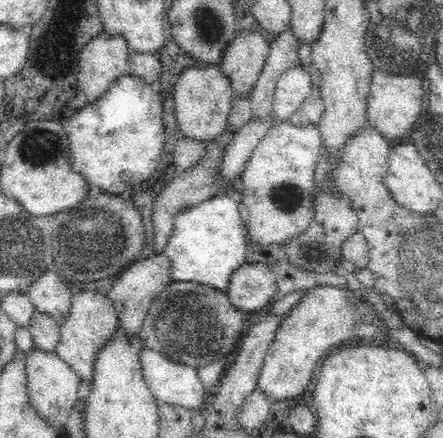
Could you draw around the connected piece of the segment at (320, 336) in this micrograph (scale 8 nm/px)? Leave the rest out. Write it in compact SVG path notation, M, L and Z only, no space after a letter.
M330 286L308 289L279 326L260 368L256 390L276 406L282 400L296 398L305 392L315 368L331 350L359 341L381 341L368 305L371 304L351 290Z

